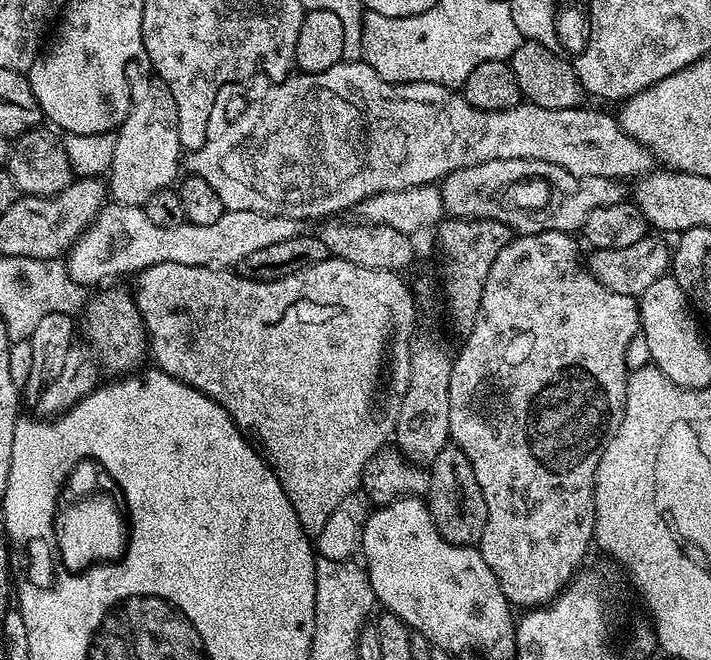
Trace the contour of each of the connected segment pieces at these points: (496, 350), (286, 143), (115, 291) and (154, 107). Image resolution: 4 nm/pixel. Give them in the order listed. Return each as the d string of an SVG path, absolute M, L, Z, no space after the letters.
M539 232L538 234L523 234L517 235L506 246L502 246L502 251L498 254L498 258L494 258L494 266L490 266L490 274L484 283L482 290L482 302L478 306L478 318L474 322L474 330L470 330L470 334L463 341L464 344L460 348L460 353L455 353L452 362L452 373L450 374L450 440L455 447L462 450L462 454L466 454L466 458L470 458L470 462L474 466L474 478L478 482L478 486L482 490L482 494L486 498L486 530L482 534L478 547L482 558L486 558L486 566L490 566L490 570L494 570L494 578L498 578L498 586L502 590L502 594L508 600L508 603L513 606L519 606L521 609L531 610L546 604L551 604L569 584L572 583L574 577L581 571L580 563L584 560L584 555L588 552L588 547L591 549L594 544L594 533L596 530L596 507L594 506L594 486L596 485L596 471L598 470L598 462L604 455L604 448L613 443L616 438L618 426L622 426L622 418L624 417L624 407L626 406L626 386L628 385L628 374L630 364L628 360L628 347L632 344L632 339L637 339L640 332L640 306L637 297L627 296L626 294L614 294L614 290L606 290L606 286L602 286L602 282L598 282L592 277L588 270L588 265L582 259L580 260L580 248L576 245L577 237L566 232Z
M344 60L339 64L330 66L325 72L305 72L303 74L289 75L288 79L281 80L271 85L272 89L261 100L256 100L225 132L213 135L197 152L187 153L186 168L193 176L206 178L207 184L222 198L222 206L227 211L254 210L271 216L289 216L291 220L307 222L319 221L321 218L332 218L337 214L344 214L347 208L355 209L361 202L371 196L383 192L397 192L403 188L417 188L419 184L435 185L452 171L462 170L464 167L478 166L480 163L500 159L530 159L538 162L550 162L554 166L562 166L575 176L597 176L610 178L621 182L627 181L627 176L639 178L648 175L654 168L654 157L646 146L642 146L630 134L620 128L615 115L607 116L604 112L595 112L589 106L567 108L566 110L550 110L537 104L522 102L510 110L487 112L481 108L470 106L466 98L455 87L438 85L434 82L408 81L405 84L392 84L382 78L363 60Z
M108 286L96 297L89 299L82 309L82 336L96 354L97 361L105 373L132 374L145 363L149 355L148 331L144 329L144 320L136 305L135 295L124 288Z
M158 78L151 79L132 88L132 109L114 136L116 145L112 166L106 173L106 188L117 204L143 206L150 194L173 187L178 180L176 171L182 168L174 94Z

